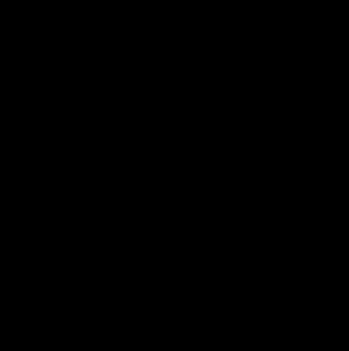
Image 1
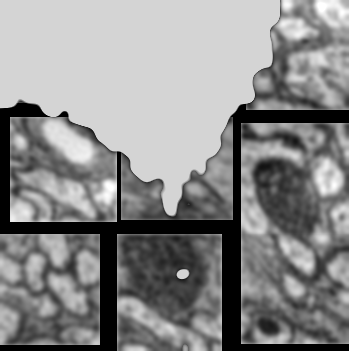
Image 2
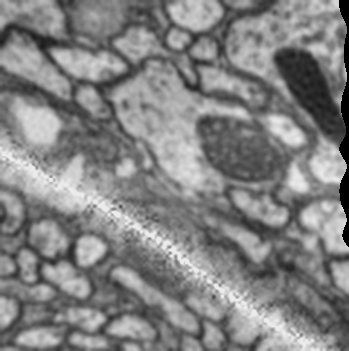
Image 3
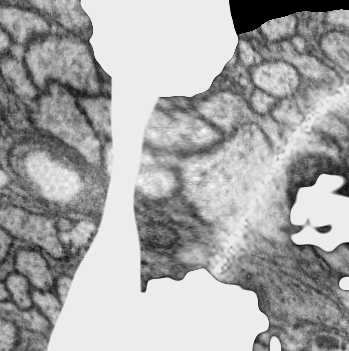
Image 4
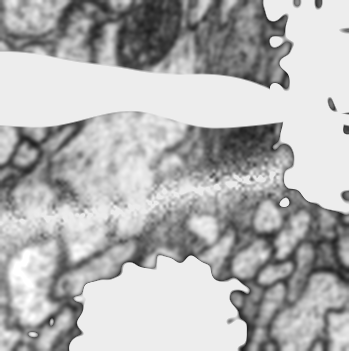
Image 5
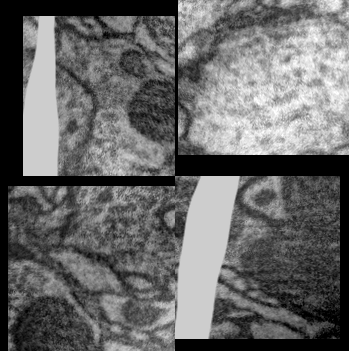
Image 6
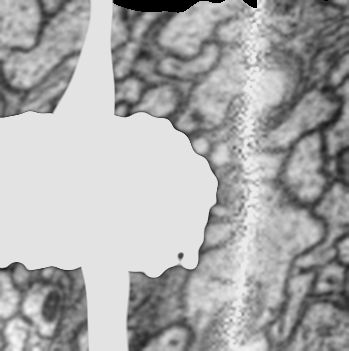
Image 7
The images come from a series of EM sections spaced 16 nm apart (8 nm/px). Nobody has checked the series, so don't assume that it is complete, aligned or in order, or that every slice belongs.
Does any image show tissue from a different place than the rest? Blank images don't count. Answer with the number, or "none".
6

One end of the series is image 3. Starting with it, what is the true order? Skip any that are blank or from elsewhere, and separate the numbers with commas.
3, 5, 4, 2, 7

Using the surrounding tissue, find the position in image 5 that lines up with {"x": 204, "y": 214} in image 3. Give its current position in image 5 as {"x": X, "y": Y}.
{"x": 213, "y": 45}

